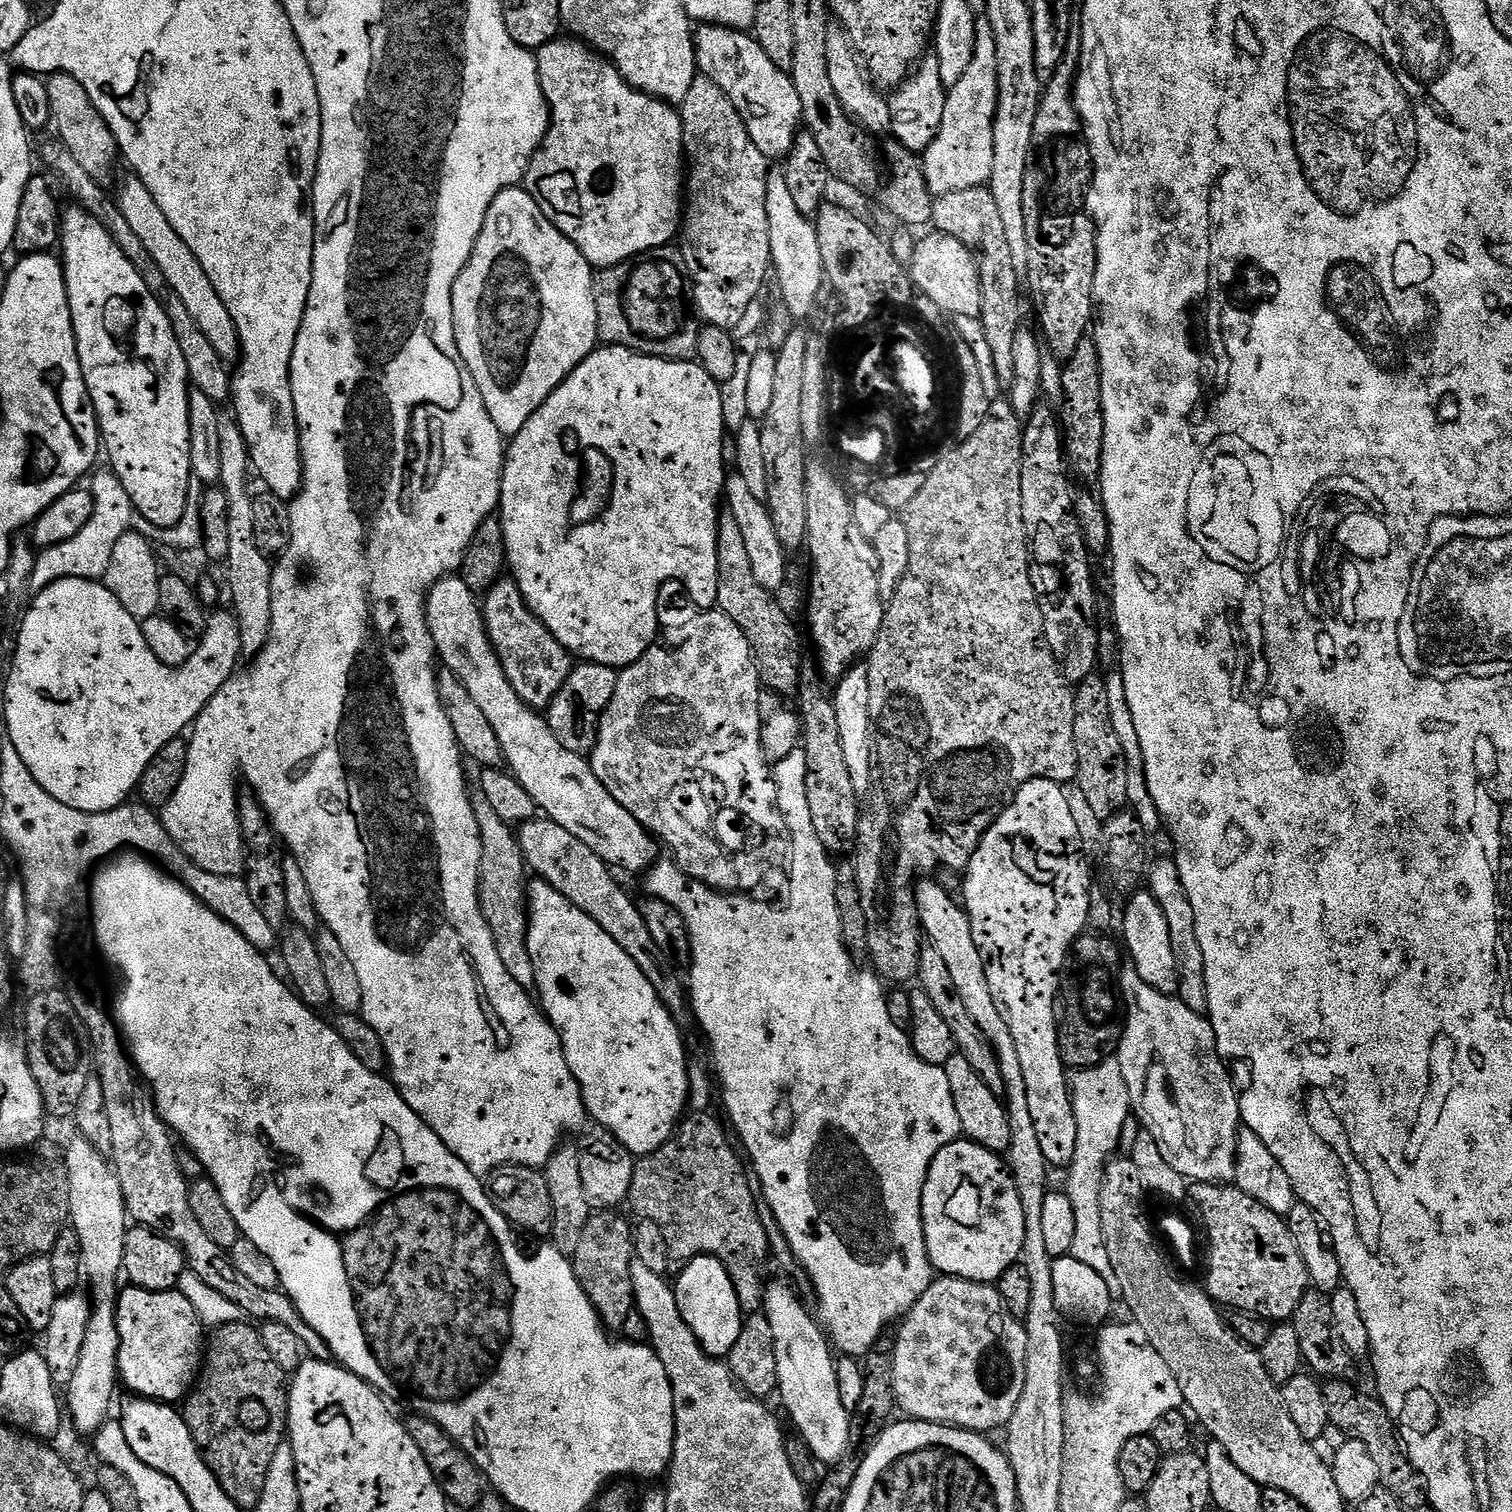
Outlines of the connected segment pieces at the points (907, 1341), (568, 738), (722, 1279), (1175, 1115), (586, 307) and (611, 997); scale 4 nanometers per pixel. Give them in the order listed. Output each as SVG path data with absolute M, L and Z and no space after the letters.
M936 1278L918 1302L903 1317L899 1325L900 1333L896 1336L896 1345L890 1348L892 1358L892 1385L896 1395L896 1407L905 1417L914 1420L925 1420L931 1424L947 1424L953 1428L966 1428L970 1432L991 1433L991 1428L1003 1429L1014 1414L1014 1406L1018 1406L1018 1398L1022 1398L1022 1386L1026 1386L1026 1330L1017 1317L1011 1316L1002 1302L999 1292L990 1284L975 1284L972 1280L955 1278Z
M580 662L573 667L562 690L554 694L551 704L546 709L546 719L550 730L566 750L581 754L591 753L592 747L596 745L596 732L600 729L600 718L610 698L614 698L617 675L615 668Z
M699 1256L679 1269L677 1276L680 1277L674 1280L676 1301L682 1318L686 1318L686 1326L690 1326L706 1355L726 1358L734 1350L734 1342L738 1342L746 1319L726 1266L713 1256Z
M1131 966L1121 967L1118 972L1118 995L1122 1001L1124 1017L1124 1033L1120 1039L1118 1059L1121 1062L1122 1075L1129 1087L1129 1102L1131 1111L1140 1122L1141 1129L1149 1131L1158 1144L1163 1158L1188 1182L1199 1182L1202 1184L1215 1184L1217 1182L1228 1182L1236 1175L1236 1142L1240 1137L1242 1121L1240 1118L1240 1098L1238 1088L1232 1085L1232 1076L1228 1073L1229 1065L1218 1054L1216 1039L1212 1029L1211 1020L1205 1018L1201 1013L1190 1010L1179 998L1173 998L1154 990L1154 986L1146 986L1142 978L1138 978L1138 970Z
M523 187L507 188L490 202L490 210L486 210L486 222L482 222L482 230L478 234L478 242L470 254L464 269L458 274L452 291L452 321L454 322L454 334L458 342L458 350L482 394L482 402L486 402L486 414L490 414L490 422L498 426L500 435L511 438L526 426L526 422L546 402L549 394L579 366L582 361L596 351L600 335L598 334L598 313L594 306L594 294L592 293L592 282L594 269L591 264L582 258L578 246L566 238L553 224L548 221L546 214L534 202L534 198Z
M539 878L533 879L528 886L528 949L530 962L534 962L536 979L534 992L538 997L539 1007L548 1017L548 1021L556 1027L556 1033L562 1042L562 1050L566 1054L566 1062L570 1066L570 1074L574 1074L574 1078L580 1083L580 1093L589 1117L593 1121L597 1120L595 1123L610 1133L622 1147L632 1153L633 1157L649 1156L672 1137L676 1125L680 1123L690 1104L690 1055L688 1056L687 1050L684 1049L684 1036L680 1033L681 1025L666 1010L654 986L650 986L646 974L638 970L634 958L630 958L630 954L626 954L626 950L622 950L622 946L618 946L618 942L614 942L614 938L610 938L610 934L606 934L606 930L602 930L602 926L598 926L594 918L590 918L590 914L578 910L578 906L574 906L570 898L558 894L554 886Z

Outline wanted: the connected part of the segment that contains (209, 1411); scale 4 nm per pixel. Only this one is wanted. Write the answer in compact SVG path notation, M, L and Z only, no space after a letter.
M248 1322L238 1324L221 1324L215 1329L216 1332L207 1337L206 1351L202 1356L202 1367L199 1377L192 1389L188 1393L182 1404L182 1415L186 1426L192 1432L194 1442L199 1446L200 1453L204 1456L204 1461L210 1466L210 1470L214 1474L214 1478L218 1478L218 1482L222 1486L222 1490L226 1490L226 1494L241 1510L255 1510L258 1506L258 1498L262 1498L262 1490L266 1486L266 1473L270 1470L270 1461L274 1458L274 1454L278 1454L278 1446L282 1446L286 1442L286 1433L288 1430L288 1390L290 1387L289 1377L282 1370L282 1366L278 1366L278 1362L274 1362L274 1358L270 1355L270 1350L266 1350L265 1344L260 1337L260 1328L253 1326Z

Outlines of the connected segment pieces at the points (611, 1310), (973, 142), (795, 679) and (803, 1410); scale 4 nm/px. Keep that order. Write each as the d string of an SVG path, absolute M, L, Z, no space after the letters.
M597 1211L588 1217L586 1230L582 1230L582 1239L578 1241L578 1250L570 1253L572 1269L594 1310L600 1316L600 1322L609 1333L616 1334L623 1329L626 1314L634 1311L636 1299L630 1266L634 1259L632 1251L631 1223L627 1224L620 1212Z
M986 18L976 21L976 41L974 42L974 58L970 58L970 67L958 81L958 86L947 89L946 106L942 110L942 126L930 142L930 146L922 153L922 165L926 186L933 197L942 194L954 194L954 190L970 190L985 187L994 170L994 118L998 106L998 54L994 50L994 34L990 30L990 22Z
M724 510L720 513L718 523L718 598L719 611L725 612L731 620L746 634L746 642L750 642L752 656L756 660L756 669L760 675L761 685L767 691L777 692L785 698L795 697L800 686L800 638L790 617L784 613L777 597L758 586L758 578L754 578L754 569L750 566L750 558L746 555L742 533L738 530L738 522L734 522L734 514Z
M769 1283L765 1287L762 1314L770 1322L774 1358L778 1358L778 1396L784 1399L784 1408L800 1431L799 1439L812 1451L812 1459L833 1466L850 1438L850 1414L838 1394L834 1349L817 1317L811 1316L784 1284Z

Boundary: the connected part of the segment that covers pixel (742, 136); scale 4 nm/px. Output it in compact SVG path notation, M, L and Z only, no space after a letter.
M697 75L694 86L678 106L684 131L686 157L686 203L682 208L682 244L684 261L699 319L714 328L736 330L744 315L757 303L762 282L770 275L770 222L766 218L766 186L770 160L754 146L734 102L710 82Z

